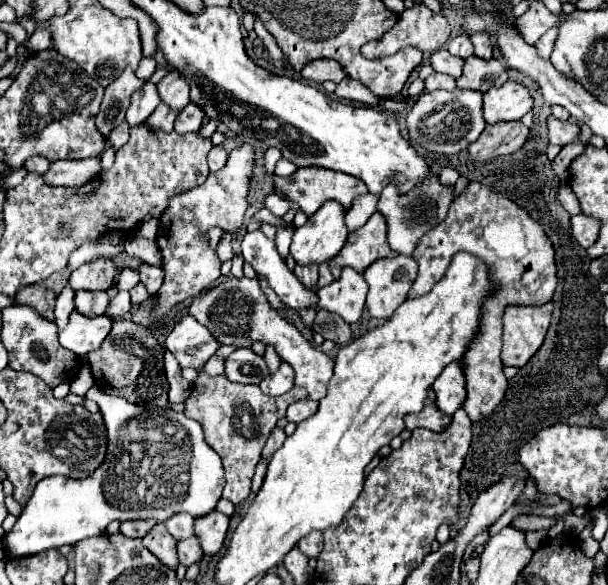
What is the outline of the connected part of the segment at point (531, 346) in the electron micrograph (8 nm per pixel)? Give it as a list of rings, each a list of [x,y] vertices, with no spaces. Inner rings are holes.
[[[552,302],[544,306],[508,306],[504,312],[502,334],[502,362],[504,366],[526,366],[528,360],[540,350],[550,318]]]

